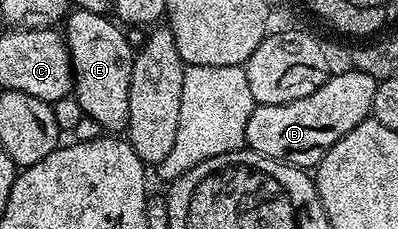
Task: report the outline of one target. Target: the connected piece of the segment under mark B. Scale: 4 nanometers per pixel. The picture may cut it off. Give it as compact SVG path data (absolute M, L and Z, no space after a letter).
M348 71L338 76L330 75L314 93L297 101L283 105L256 105L251 118L247 118L245 142L248 151L306 170L320 164L333 143L370 119L373 110L378 80L371 74Z

